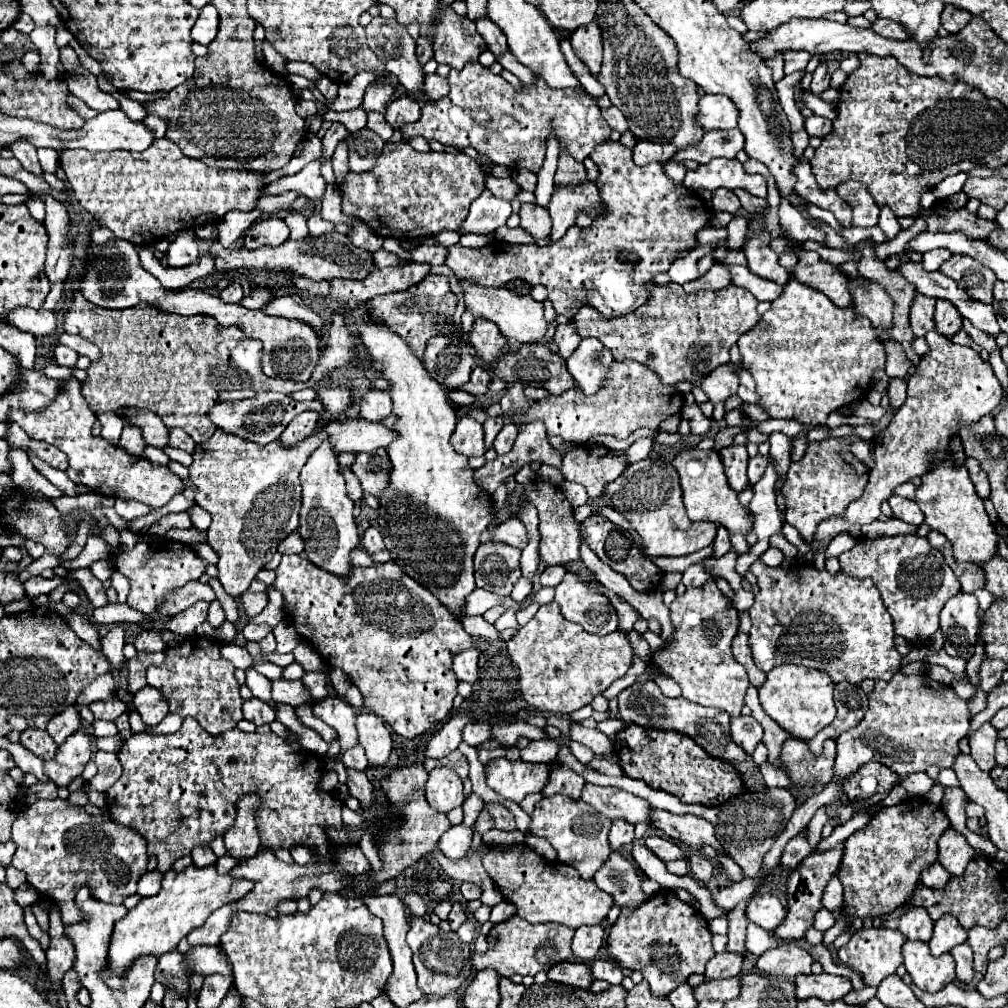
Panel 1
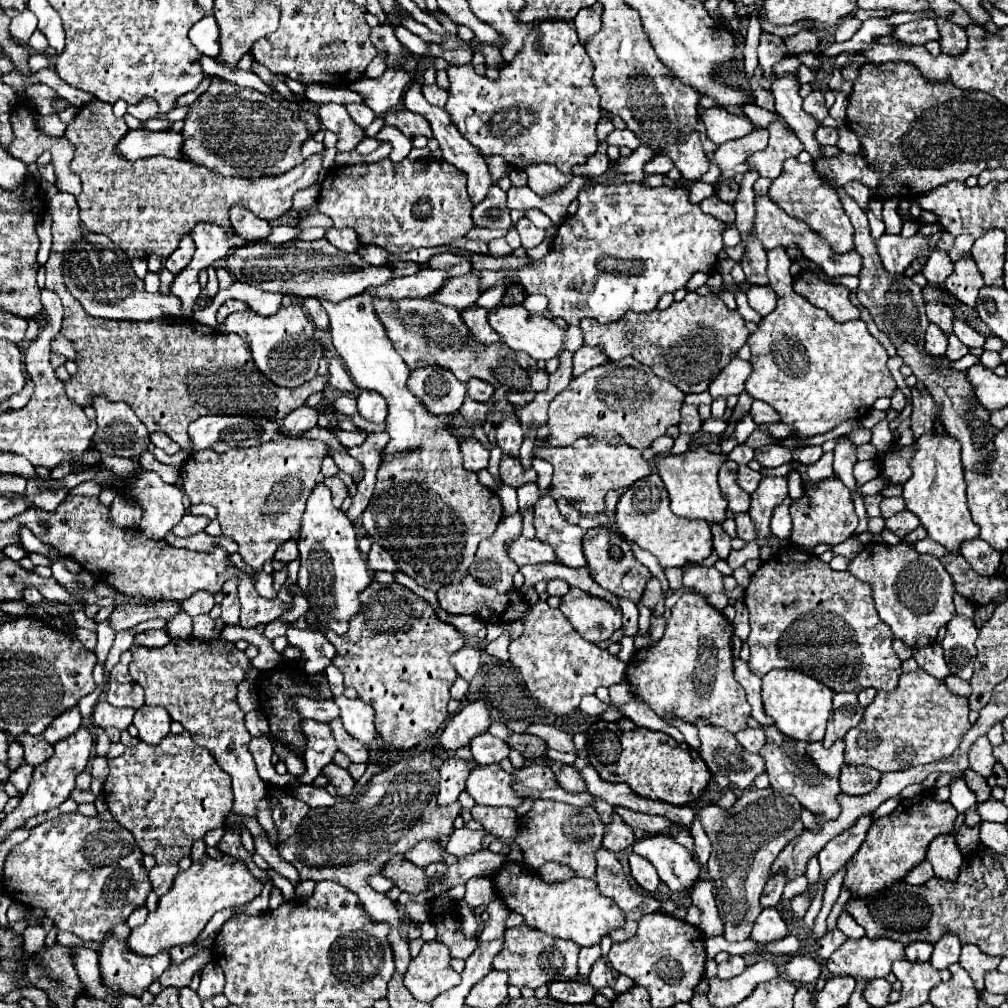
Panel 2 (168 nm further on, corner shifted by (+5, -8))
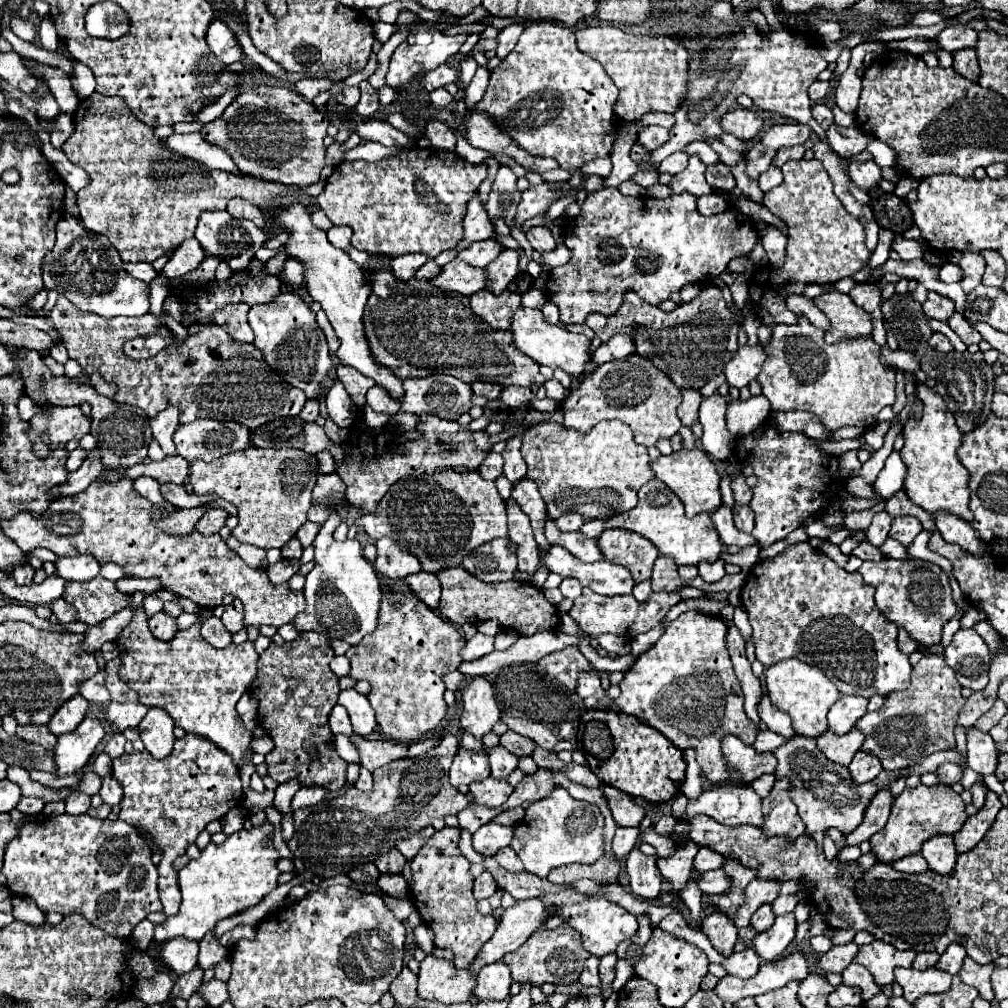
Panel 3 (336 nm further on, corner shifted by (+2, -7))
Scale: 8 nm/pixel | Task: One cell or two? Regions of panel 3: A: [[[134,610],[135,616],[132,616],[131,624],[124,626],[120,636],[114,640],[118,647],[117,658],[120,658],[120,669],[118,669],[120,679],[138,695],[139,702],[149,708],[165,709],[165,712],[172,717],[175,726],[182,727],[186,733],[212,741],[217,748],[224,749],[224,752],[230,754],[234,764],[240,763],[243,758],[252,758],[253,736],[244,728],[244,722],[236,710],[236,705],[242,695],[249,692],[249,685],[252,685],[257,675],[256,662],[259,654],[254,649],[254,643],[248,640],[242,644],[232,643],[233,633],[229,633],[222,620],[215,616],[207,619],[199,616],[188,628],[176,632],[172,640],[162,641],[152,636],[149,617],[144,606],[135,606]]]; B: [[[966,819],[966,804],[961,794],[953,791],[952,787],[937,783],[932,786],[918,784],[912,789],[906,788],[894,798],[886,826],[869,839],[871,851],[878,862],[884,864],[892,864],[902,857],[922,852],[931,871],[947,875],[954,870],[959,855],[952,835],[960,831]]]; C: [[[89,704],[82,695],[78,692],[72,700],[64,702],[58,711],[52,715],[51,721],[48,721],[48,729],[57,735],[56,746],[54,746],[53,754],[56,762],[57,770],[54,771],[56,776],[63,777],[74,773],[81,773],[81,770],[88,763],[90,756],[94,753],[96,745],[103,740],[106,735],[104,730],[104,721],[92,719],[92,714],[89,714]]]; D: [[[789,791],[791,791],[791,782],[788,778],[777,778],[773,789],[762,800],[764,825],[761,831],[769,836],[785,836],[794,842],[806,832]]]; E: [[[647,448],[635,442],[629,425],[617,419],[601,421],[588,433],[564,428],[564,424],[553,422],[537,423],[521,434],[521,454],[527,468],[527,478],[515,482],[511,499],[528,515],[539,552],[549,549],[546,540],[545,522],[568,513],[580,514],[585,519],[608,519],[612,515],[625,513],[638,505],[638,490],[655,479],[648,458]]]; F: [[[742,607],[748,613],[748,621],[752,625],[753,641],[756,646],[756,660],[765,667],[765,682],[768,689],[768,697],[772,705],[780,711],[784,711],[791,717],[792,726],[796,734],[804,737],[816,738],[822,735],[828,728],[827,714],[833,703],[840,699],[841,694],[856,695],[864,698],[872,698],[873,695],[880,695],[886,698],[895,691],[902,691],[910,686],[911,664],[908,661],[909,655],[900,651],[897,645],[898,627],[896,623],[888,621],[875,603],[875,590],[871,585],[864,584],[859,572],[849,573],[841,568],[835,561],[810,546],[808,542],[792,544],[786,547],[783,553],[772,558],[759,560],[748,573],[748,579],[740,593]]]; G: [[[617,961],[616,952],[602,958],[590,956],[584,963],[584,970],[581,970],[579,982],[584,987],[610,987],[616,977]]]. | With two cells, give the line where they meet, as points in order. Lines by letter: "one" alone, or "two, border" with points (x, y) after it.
A: two, border (205, 619), (200, 625), (200, 633), (206, 641), (217, 648), (223, 648), (232, 643)
B: two, border (951, 835), (949, 833), (939, 833), (928, 838), (921, 845), (921, 851)
C: two, border (89, 714), (71, 731), (57, 736)
D: one
E: two, border (527, 478), (531, 478), (535, 482), (537, 491), (544, 501), (546, 514), (549, 517)
F: two, border (765, 668), (773, 662), (784, 658), (797, 658), (817, 666), (833, 682), (840, 694)
G: two, border (600, 958), (598, 961), (598, 975), (602, 986)

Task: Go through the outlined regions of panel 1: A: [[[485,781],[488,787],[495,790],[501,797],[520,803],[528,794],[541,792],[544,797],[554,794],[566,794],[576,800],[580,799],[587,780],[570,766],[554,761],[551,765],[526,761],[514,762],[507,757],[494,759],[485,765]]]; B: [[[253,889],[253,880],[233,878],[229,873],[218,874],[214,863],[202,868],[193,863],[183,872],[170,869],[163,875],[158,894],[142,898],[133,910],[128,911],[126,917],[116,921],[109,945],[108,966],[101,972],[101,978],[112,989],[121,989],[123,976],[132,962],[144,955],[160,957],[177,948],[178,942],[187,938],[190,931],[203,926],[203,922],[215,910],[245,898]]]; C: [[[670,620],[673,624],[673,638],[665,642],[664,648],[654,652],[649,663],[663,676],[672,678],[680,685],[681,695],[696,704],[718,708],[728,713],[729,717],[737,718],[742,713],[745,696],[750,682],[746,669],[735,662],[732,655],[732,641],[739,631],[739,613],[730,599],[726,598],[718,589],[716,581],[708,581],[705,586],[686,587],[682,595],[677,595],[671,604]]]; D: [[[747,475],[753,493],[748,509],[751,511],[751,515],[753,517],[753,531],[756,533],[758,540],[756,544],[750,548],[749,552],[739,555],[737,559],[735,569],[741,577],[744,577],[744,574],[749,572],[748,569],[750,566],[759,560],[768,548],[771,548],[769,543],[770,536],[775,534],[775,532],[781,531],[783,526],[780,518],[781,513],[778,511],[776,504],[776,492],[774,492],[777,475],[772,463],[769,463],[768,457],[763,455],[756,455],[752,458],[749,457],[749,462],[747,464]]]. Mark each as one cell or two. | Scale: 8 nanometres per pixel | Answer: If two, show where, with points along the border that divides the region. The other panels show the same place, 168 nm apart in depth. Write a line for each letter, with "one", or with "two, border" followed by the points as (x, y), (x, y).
A: two, border (549, 765), (547, 780), (541, 792)
B: one
C: one
D: two, border (769, 463), (758, 481), (751, 485)

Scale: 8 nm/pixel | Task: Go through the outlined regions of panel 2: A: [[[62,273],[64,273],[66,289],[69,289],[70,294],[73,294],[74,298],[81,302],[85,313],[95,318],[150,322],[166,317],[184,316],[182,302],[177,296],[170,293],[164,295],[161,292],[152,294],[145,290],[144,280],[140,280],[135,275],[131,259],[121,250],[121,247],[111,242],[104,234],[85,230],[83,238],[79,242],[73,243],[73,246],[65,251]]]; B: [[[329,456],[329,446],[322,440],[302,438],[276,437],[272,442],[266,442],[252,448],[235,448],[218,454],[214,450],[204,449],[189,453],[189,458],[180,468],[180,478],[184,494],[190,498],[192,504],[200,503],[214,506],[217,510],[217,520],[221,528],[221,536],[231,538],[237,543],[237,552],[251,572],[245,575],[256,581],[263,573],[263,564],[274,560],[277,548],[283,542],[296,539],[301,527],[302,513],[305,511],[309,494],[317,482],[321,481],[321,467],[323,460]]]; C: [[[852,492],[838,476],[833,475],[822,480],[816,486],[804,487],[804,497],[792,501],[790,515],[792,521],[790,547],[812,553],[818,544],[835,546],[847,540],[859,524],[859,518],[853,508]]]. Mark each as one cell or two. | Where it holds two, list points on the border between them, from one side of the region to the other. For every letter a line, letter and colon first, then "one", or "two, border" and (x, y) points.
A: one
B: one
C: one

